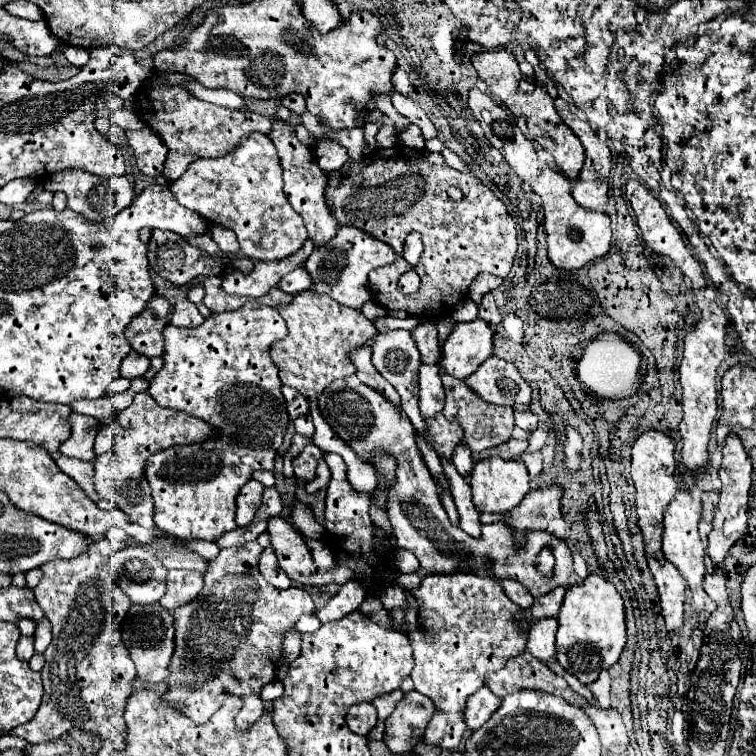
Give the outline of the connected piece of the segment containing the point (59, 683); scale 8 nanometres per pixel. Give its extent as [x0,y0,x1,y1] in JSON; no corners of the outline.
[8,537,136,747]

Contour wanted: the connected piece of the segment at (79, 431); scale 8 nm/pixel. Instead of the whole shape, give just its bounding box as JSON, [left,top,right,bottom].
[60,413,100,461]

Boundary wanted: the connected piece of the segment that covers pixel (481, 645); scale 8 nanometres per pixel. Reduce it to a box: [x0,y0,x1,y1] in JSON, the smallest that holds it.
[398,575,532,751]

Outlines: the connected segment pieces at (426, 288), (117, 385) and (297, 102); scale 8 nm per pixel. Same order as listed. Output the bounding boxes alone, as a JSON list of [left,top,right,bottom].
[[326,145,518,319],[106,377,130,397],[282,95,306,115]]

